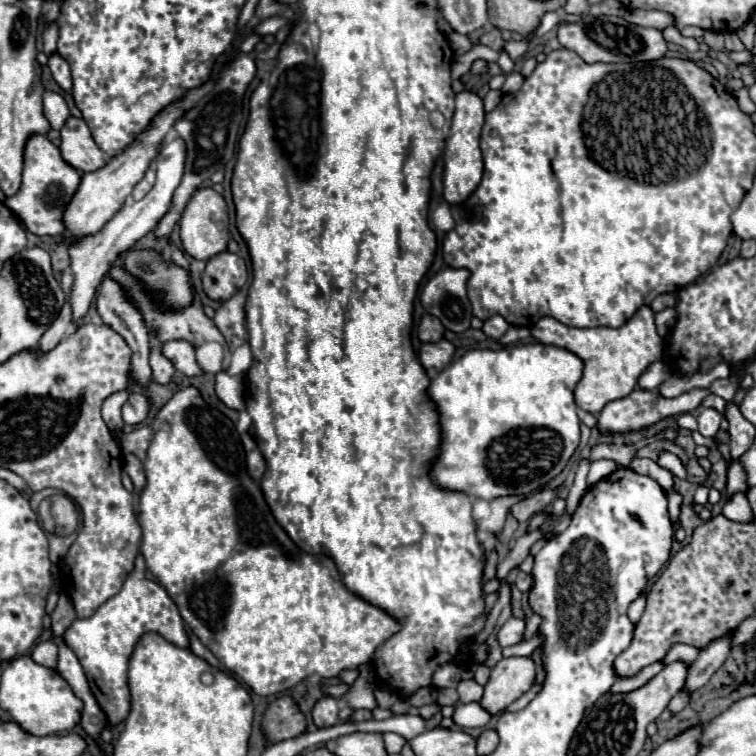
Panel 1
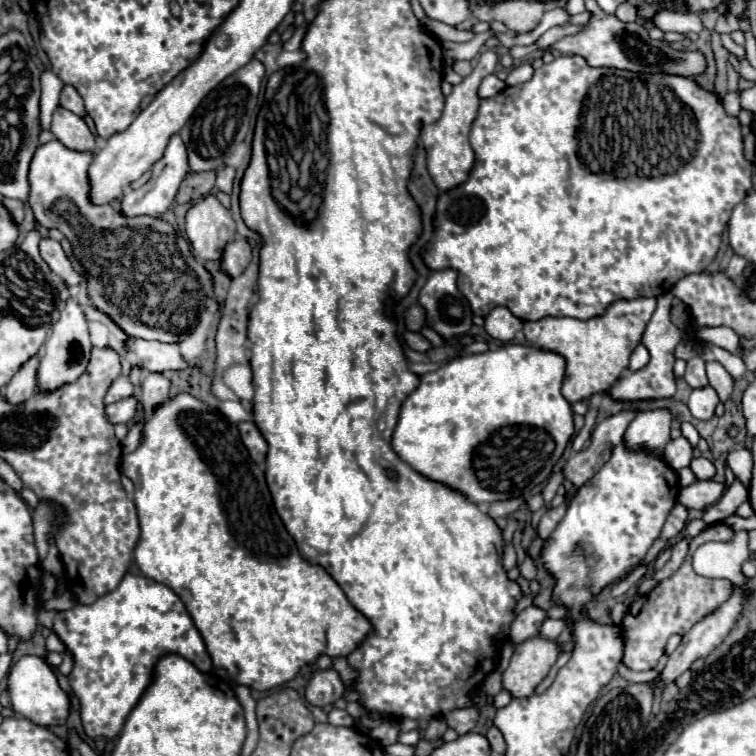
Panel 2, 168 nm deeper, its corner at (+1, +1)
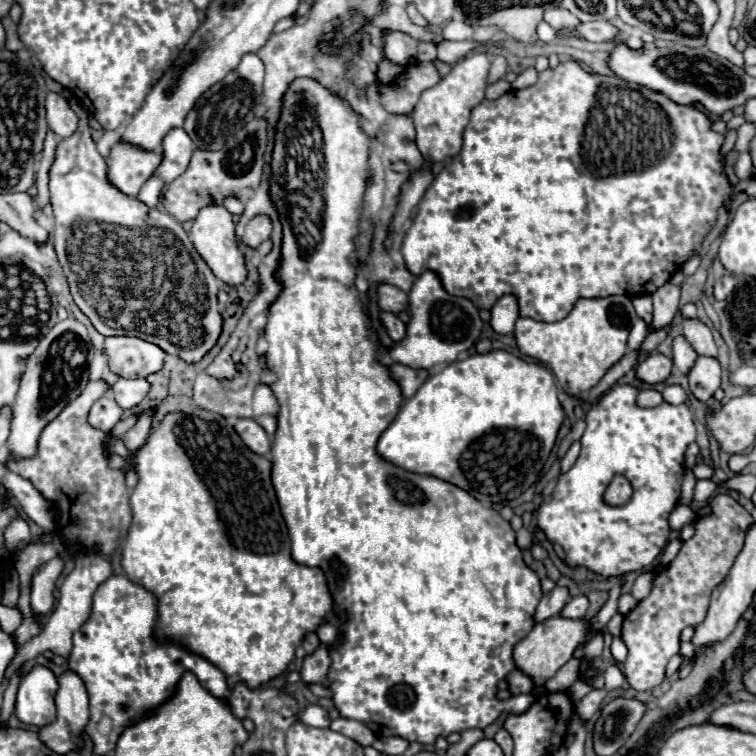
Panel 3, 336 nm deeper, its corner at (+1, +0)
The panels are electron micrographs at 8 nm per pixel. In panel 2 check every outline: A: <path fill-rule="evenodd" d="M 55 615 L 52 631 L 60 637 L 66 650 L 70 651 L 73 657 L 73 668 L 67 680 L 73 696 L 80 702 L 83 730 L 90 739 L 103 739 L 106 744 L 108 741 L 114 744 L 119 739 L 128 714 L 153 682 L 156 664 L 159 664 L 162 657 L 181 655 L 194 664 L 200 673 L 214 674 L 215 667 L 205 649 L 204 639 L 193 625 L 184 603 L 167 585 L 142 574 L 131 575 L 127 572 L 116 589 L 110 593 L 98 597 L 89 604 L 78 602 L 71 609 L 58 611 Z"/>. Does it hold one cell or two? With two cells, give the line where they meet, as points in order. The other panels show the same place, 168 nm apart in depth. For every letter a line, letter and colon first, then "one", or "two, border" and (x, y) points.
A: one

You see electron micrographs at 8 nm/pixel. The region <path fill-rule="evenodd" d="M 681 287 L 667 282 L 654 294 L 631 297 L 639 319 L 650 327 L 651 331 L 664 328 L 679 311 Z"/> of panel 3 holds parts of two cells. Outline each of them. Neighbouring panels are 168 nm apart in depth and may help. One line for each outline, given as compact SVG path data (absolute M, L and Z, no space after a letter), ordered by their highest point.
M667 282L651 294L653 302L651 331L662 329L673 320L672 318L679 311L680 291L680 286Z
M651 295L631 297L634 309L638 313L639 319L651 327L653 319L653 302Z

